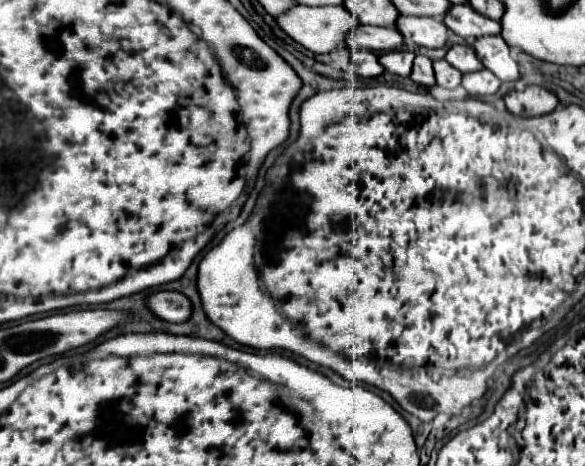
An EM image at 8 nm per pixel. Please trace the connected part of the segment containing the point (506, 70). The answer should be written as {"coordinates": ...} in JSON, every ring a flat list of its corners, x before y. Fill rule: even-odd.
{"coordinates":[[501,35,479,37,475,41,475,51,481,63,493,71,501,81,517,81,519,79,519,65,511,57,511,51]]}

